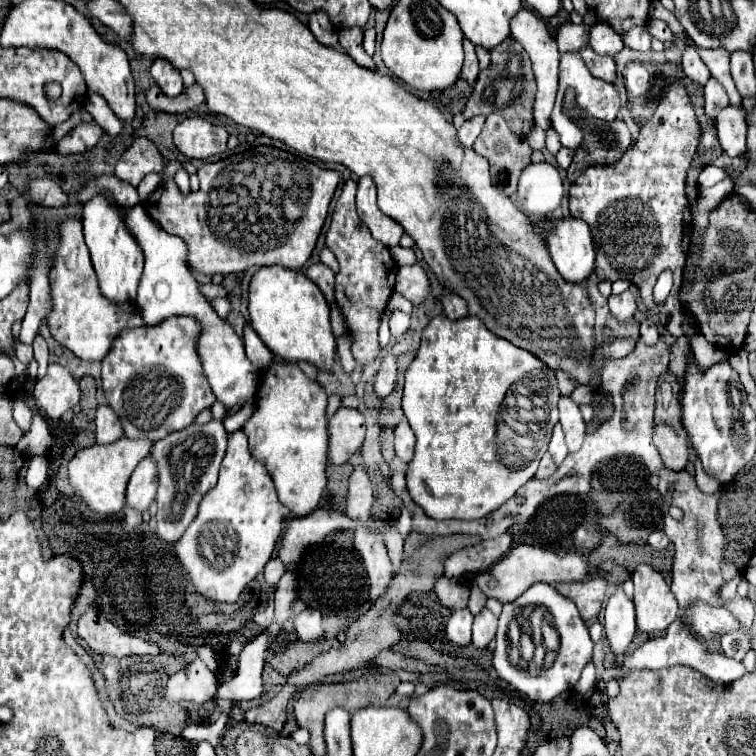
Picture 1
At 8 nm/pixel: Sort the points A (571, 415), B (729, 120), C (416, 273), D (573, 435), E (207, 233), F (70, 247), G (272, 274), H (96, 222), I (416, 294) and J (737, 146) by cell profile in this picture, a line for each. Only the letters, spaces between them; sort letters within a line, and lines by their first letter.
A D
B J
C I
E
F
G
H

